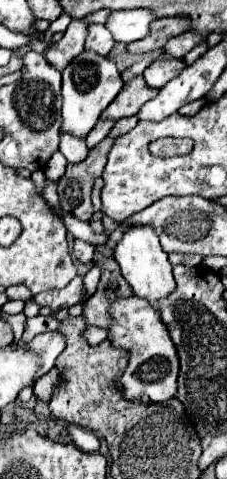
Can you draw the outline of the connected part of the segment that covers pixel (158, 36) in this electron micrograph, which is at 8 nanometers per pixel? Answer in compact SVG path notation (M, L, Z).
M162 17L162 19L156 19L152 23L152 31L148 37L140 39L140 41L134 41L128 45L128 51L132 53L146 53L146 51L158 51L162 49L162 45L170 39L170 37L176 37L180 33L184 33L188 29L190 21L188 17Z

